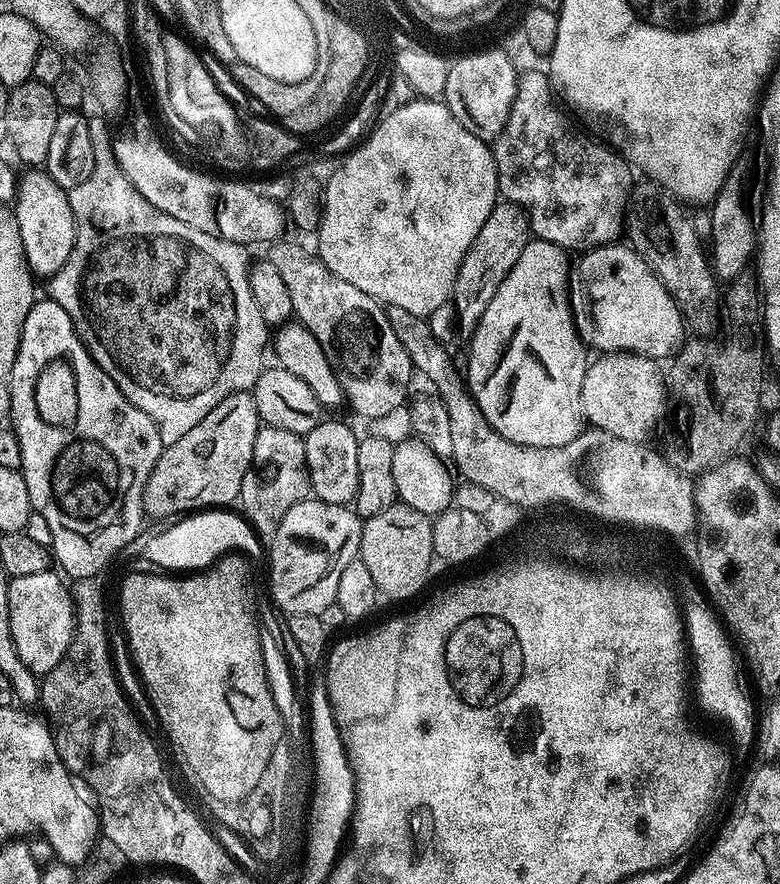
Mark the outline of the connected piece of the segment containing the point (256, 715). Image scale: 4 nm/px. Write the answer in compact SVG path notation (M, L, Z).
M227 554L216 560L211 567L193 571L191 574L158 574L151 576L148 572L132 572L124 580L120 588L120 600L124 603L124 628L127 649L134 661L134 667L139 675L144 691L147 692L149 702L155 712L155 719L168 731L170 739L176 743L178 751L184 755L188 768L200 779L203 791L216 798L238 801L246 798L250 790L258 785L262 772L266 770L266 762L270 762L271 755L281 736L284 735L285 724L281 720L278 706L275 705L271 686L268 684L266 662L264 661L264 644L260 640L260 632L256 629L256 620L248 613L248 592L244 587L248 584L248 572L244 569L245 557L240 554Z

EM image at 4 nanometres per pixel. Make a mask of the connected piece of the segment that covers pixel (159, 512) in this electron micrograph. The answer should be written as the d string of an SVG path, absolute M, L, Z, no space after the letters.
M251 391L232 392L222 398L194 430L165 447L142 490L145 510L152 516L176 518L197 510L235 505L254 454L254 438L261 426L256 398Z

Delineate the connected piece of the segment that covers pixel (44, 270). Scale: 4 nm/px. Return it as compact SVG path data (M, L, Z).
M28 170L19 177L14 202L18 230L22 234L22 250L33 277L50 278L68 260L76 245L76 219L68 201L68 192L44 170Z

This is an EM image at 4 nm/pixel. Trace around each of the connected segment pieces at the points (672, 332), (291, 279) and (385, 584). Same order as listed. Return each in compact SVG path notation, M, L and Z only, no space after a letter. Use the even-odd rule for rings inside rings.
M613 242L589 248L581 256L584 257L580 260L580 274L588 282L592 302L592 340L601 348L601 353L628 352L661 358L681 343L686 321L680 305L632 247L624 242Z
M283 240L269 247L273 248L266 252L266 258L274 262L278 274L285 280L286 290L290 290L290 302L295 319L308 328L310 334L314 334L314 338L318 338L334 374L344 387L350 404L352 400L353 408L365 416L365 421L368 422L390 414L390 410L405 407L408 398L407 387L410 386L414 371L412 359L410 354L406 354L402 342L398 342L398 334L394 334L380 301L358 290L358 286L350 286L350 282L338 278L315 255L307 256L302 245Z
M399 502L391 504L382 514L364 520L360 555L358 557L370 575L381 597L408 600L416 596L430 580L432 560L432 520L418 510Z

